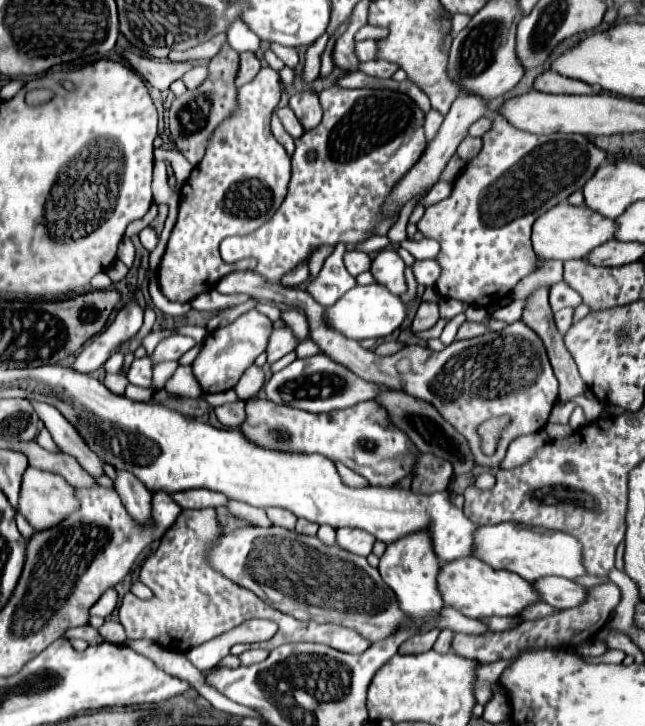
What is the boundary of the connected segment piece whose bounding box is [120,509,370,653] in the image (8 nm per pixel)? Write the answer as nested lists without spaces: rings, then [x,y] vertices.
[[[198,509],[198,511],[182,511],[176,519],[176,523],[164,533],[160,547],[156,549],[156,553],[152,557],[146,559],[146,563],[142,565],[140,571],[140,581],[144,585],[148,585],[154,591],[154,597],[150,601],[142,601],[134,595],[124,595],[122,605],[120,605],[120,623],[126,629],[128,639],[150,639],[154,643],[158,643],[160,647],[168,649],[168,651],[190,651],[196,645],[202,645],[206,641],[210,641],[212,637],[218,637],[234,627],[238,627],[240,623],[248,621],[248,619],[270,619],[278,625],[276,635],[270,641],[258,643],[256,649],[276,649],[280,645],[286,643],[300,643],[300,641],[308,641],[308,643],[324,643],[328,647],[334,647],[338,651],[344,653],[364,653],[370,647],[370,641],[366,641],[360,633],[356,633],[354,629],[346,629],[346,627],[338,627],[338,625],[316,625],[316,623],[306,623],[306,621],[298,621],[290,615],[284,615],[276,609],[272,609],[268,603],[264,603],[260,597],[256,597],[250,589],[244,589],[240,585],[236,585],[234,581],[230,581],[228,577],[224,577],[220,571],[216,571],[210,561],[208,561],[208,553],[214,549],[214,545],[218,543],[218,537],[222,535],[222,525],[218,523],[218,515],[214,509]]]

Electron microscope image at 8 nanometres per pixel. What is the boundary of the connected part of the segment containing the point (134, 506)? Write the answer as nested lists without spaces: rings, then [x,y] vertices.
[[[116,471],[114,489],[118,491],[126,511],[136,521],[148,521],[150,519],[150,499],[152,493],[146,489],[146,485],[130,471]]]

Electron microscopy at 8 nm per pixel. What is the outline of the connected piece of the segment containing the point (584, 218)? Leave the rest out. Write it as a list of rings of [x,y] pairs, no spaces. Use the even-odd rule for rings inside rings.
[[[560,203],[558,207],[546,211],[532,229],[532,245],[540,259],[584,259],[588,253],[592,253],[596,247],[604,245],[606,241],[614,239],[614,233],[618,229],[618,223],[614,219],[602,217],[600,213],[588,209],[586,205],[574,207],[570,203]]]

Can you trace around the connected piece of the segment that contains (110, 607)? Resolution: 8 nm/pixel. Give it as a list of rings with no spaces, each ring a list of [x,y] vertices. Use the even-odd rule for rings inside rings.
[[[108,589],[108,591],[96,601],[96,605],[90,607],[90,617],[94,617],[94,615],[98,615],[98,617],[108,617],[108,615],[114,611],[116,603],[118,603],[116,591],[114,591],[114,589]]]

